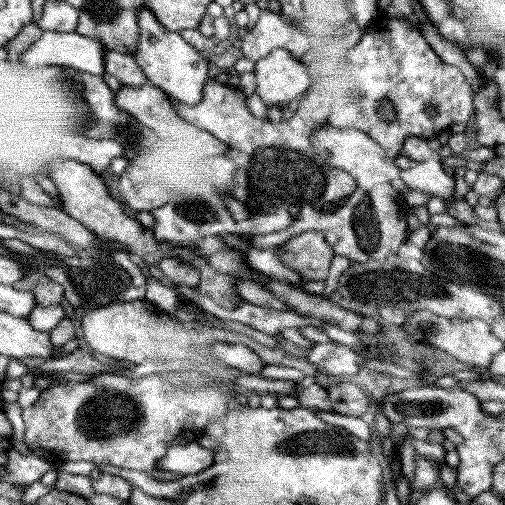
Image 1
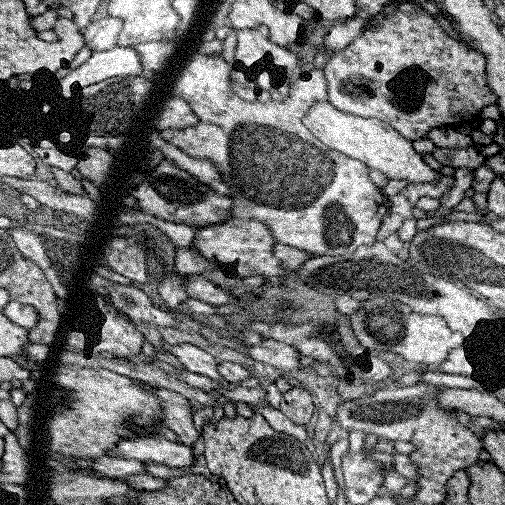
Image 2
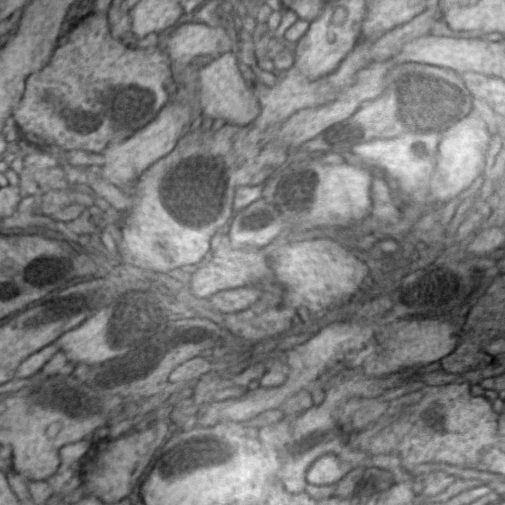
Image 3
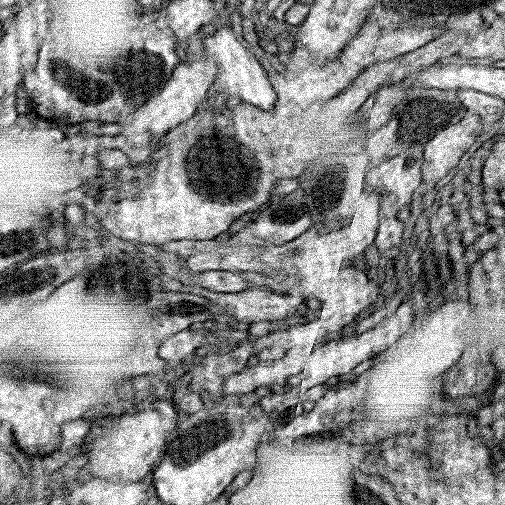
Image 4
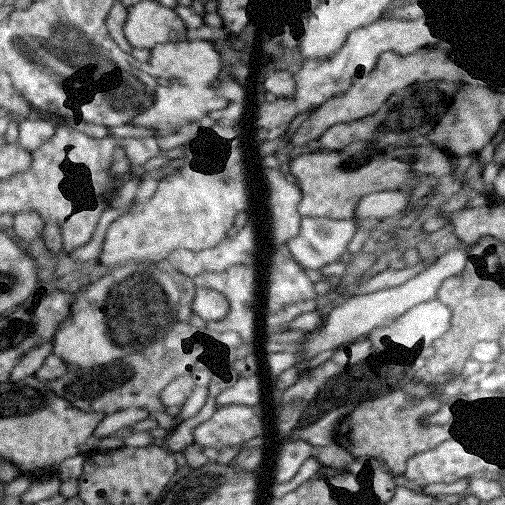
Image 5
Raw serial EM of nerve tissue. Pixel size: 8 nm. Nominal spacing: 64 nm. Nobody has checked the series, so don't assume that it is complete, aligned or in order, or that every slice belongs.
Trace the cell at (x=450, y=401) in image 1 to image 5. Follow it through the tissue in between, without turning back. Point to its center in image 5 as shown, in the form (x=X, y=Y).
(x=29, y=424)

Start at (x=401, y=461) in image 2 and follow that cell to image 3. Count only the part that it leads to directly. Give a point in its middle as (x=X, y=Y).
(x=61, y=479)

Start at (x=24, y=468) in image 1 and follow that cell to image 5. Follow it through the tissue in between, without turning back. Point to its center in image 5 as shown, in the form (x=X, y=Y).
(x=485, y=491)

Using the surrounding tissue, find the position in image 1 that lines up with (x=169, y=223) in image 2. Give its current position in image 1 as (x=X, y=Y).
(x=243, y=237)

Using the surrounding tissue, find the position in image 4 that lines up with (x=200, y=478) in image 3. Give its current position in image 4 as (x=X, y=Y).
(x=210, y=461)

